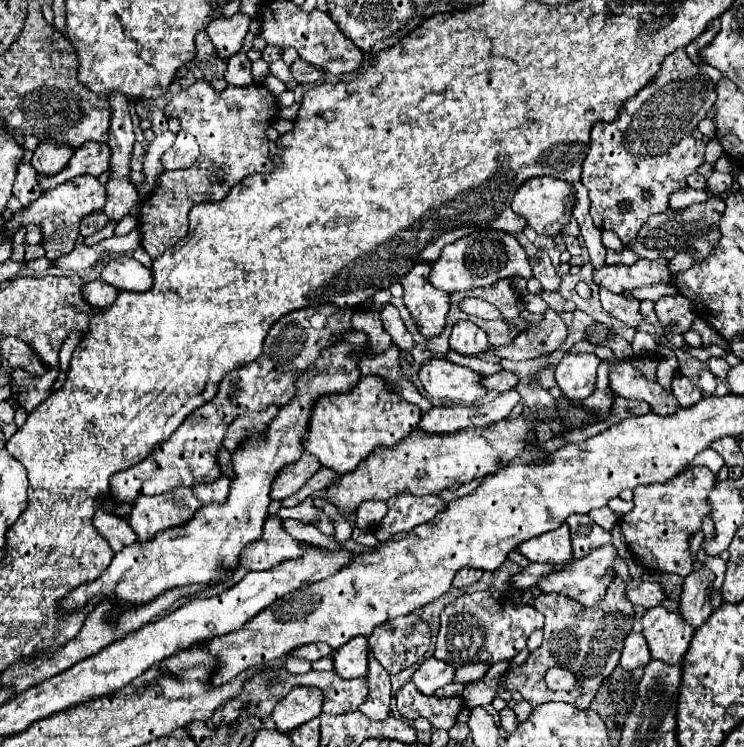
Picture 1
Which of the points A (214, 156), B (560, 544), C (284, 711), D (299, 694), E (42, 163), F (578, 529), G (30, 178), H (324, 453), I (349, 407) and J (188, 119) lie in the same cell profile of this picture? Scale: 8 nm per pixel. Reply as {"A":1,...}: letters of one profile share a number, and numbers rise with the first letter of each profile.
{"A":1,"B":2,"C":3,"D":3,"E":4,"F":5,"G":6,"H":7,"I":7,"J":1}

